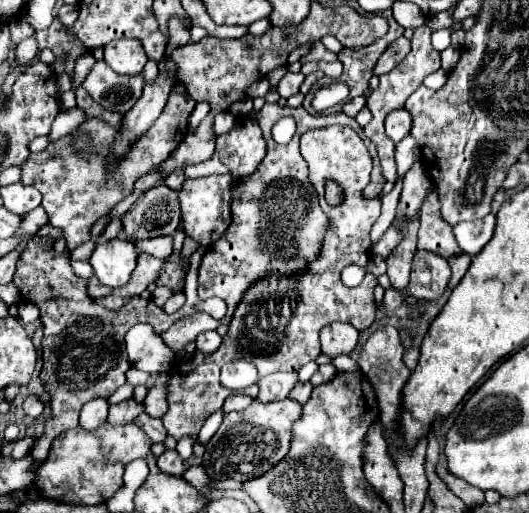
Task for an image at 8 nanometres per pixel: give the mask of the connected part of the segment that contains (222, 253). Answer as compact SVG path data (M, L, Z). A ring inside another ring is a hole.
M264 104L260 112L256 114L260 128L264 132L264 138L268 142L268 154L260 162L260 168L246 178L240 178L240 188L236 188L236 196L232 196L232 224L228 226L228 232L212 244L200 264L200 276L198 276L198 296L219 296L228 306L228 314L221 320L214 320L206 312L196 312L192 316L180 318L174 322L164 334L162 340L172 348L174 352L182 350L188 342L196 340L200 332L216 330L220 324L230 324L232 312L236 310L236 304L240 302L240 296L244 296L244 290L248 290L248 284L252 280L260 280L260 276L294 276L296 272L304 272L308 266L308 260L316 260L320 254L320 240L324 238L324 232L328 230L328 218L324 218L324 212L320 210L320 218L312 214L312 208L318 206L316 190L308 182L308 164L300 154L298 140L300 136L310 128L326 128L330 124L350 126L358 134L364 134L358 122L342 112L334 114L308 114L302 106L300 108L282 108L280 104ZM282 116L294 116L296 118L296 134L290 140L290 144L280 146L272 140L272 124ZM284 212L308 212L308 232L274 232L268 224L268 214L284 214Z

